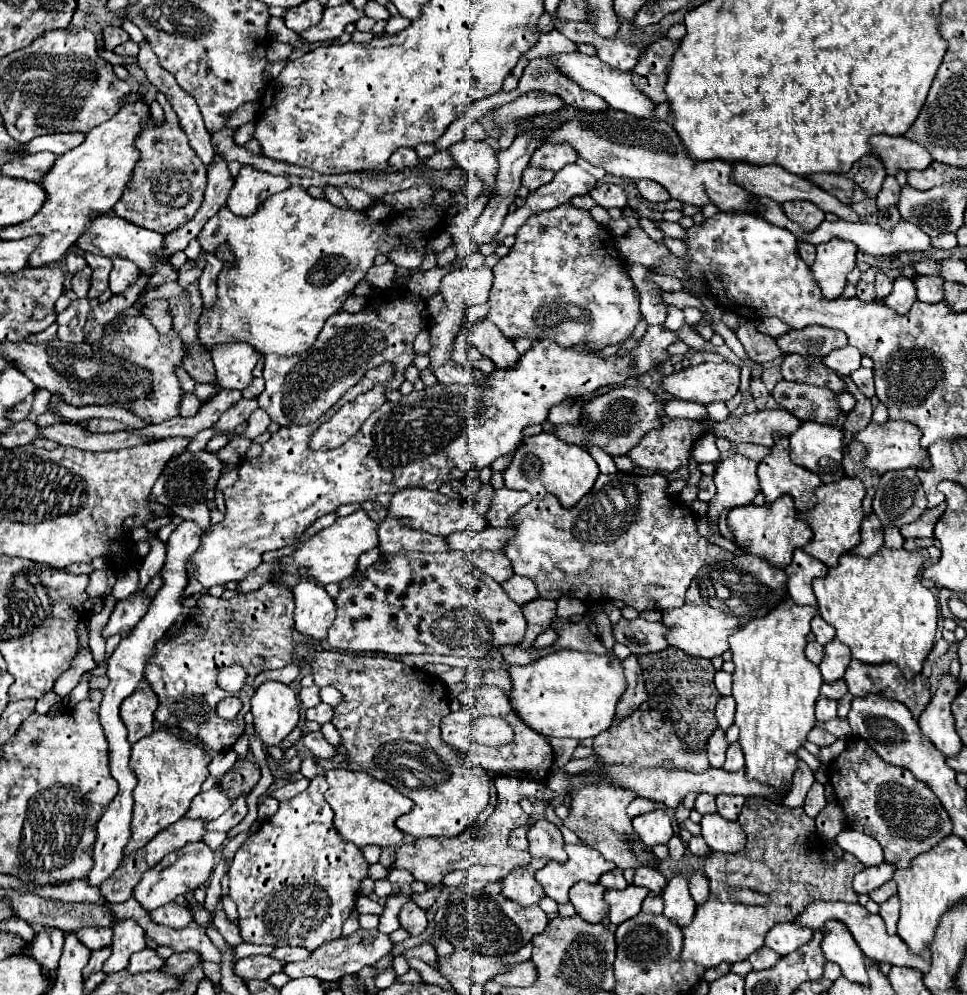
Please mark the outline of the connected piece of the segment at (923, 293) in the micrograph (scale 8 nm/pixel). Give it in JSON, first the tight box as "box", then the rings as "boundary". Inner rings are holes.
{"box":[915,276,943,304],"boundary":[[[917,276],[915,280],[915,288],[917,288],[917,300],[933,304],[933,302],[941,302],[943,300],[943,278],[935,278],[935,276]]]}

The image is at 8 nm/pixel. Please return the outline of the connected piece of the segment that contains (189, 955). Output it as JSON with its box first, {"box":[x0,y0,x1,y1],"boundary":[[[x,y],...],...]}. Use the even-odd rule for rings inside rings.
{"box":[161,952,201,976],"boundary":[[[181,952],[181,954],[171,954],[167,958],[167,966],[163,966],[161,970],[171,974],[171,976],[183,976],[183,972],[189,972],[189,968],[193,968],[195,964],[199,964],[201,954],[199,952]]]}

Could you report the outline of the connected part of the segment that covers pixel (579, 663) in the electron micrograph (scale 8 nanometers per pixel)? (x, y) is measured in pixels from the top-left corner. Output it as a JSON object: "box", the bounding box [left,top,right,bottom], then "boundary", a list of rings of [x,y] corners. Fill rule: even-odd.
{"box":[509,650,627,738],"boundary":[[[559,650],[531,662],[531,666],[509,668],[513,690],[511,704],[517,716],[543,736],[595,738],[605,732],[615,718],[615,706],[627,688],[623,664],[617,656]]]}

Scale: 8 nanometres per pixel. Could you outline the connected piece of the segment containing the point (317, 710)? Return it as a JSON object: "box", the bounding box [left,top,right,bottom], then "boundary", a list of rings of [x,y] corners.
{"box":[305,702,333,724],"boundary":[[[321,702],[321,704],[313,706],[311,710],[307,710],[307,712],[305,712],[305,718],[307,718],[307,720],[315,720],[315,722],[319,722],[319,724],[325,724],[325,722],[329,722],[329,720],[333,718],[333,706]]]}

